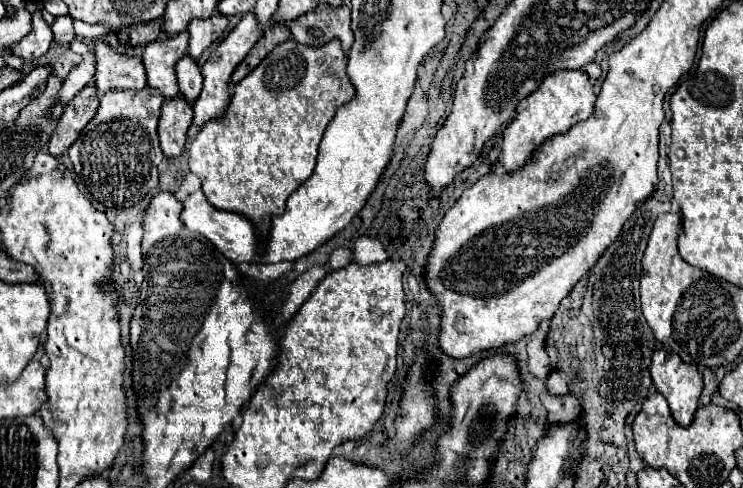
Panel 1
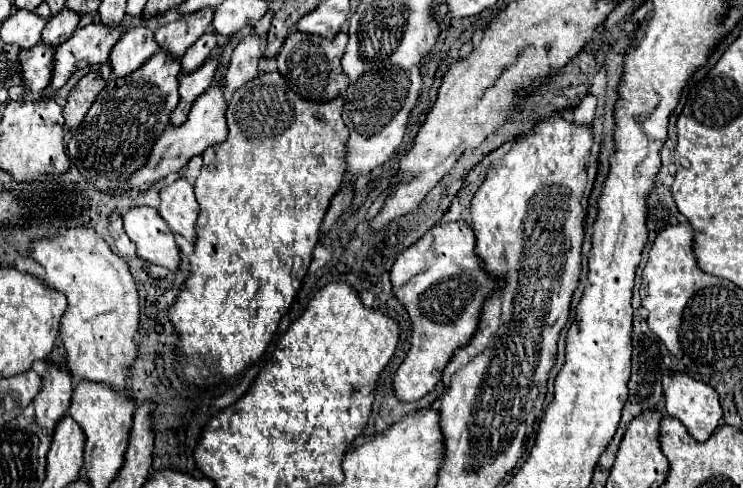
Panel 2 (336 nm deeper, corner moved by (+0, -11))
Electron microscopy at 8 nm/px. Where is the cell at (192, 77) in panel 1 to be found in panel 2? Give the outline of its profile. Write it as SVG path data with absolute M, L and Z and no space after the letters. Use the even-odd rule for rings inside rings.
M212 31L204 33L186 53L184 57L180 59L180 65L182 65L182 71L184 73L190 73L190 71L196 71L200 65L204 65L204 61L210 57L212 49L218 45L218 37L212 35Z

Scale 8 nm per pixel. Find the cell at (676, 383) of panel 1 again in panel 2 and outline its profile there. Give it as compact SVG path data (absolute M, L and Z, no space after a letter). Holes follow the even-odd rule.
M664 371L662 387L664 387L668 415L680 419L686 425L688 433L696 441L706 441L722 419L722 407L720 407L720 401L718 401L718 393L710 385L696 381L696 379L688 377L686 373L678 373L678 371Z

